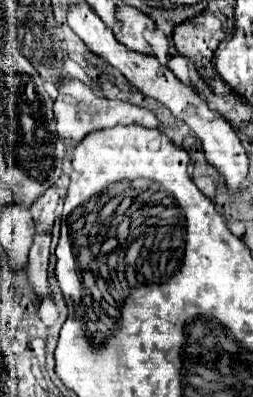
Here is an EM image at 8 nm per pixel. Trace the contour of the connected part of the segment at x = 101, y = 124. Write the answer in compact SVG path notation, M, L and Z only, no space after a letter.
M69 76L59 82L57 92L59 92L59 96L55 100L53 112L55 112L55 122L57 122L57 134L61 136L67 150L73 150L89 132L113 128L117 124L123 124L123 126L139 124L139 126L147 126L147 128L157 128L157 124L159 124L151 110L141 108L141 106L133 106L129 102L121 102L121 100L101 98L93 92L93 88L89 88L81 80L75 80Z

